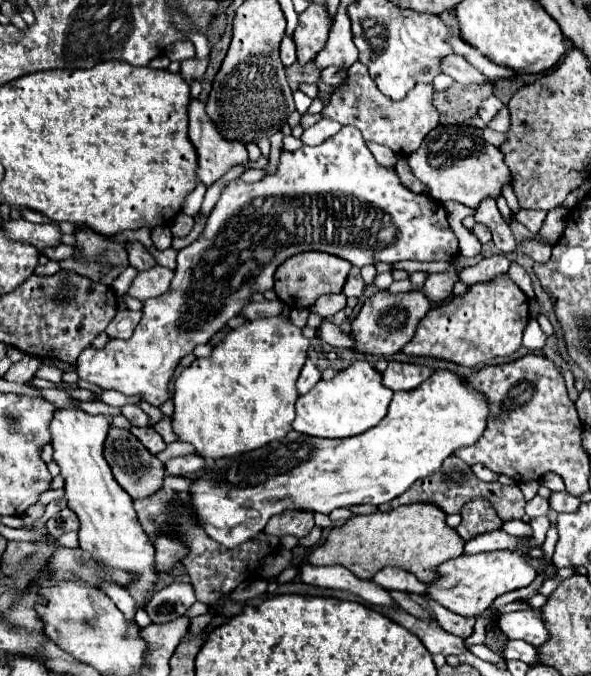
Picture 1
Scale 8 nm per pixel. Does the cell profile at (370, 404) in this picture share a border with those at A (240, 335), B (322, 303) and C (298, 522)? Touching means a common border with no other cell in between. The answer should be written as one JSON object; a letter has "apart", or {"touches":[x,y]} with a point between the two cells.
{"A":{"touches":[295,413]},"B":"apart","C":"apart"}

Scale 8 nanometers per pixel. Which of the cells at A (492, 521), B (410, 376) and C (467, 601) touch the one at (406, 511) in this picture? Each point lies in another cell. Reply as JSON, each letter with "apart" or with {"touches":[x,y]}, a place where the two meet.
{"A":{"touches":[459,535]},"B":"apart","C":{"touches":[440,565]}}

